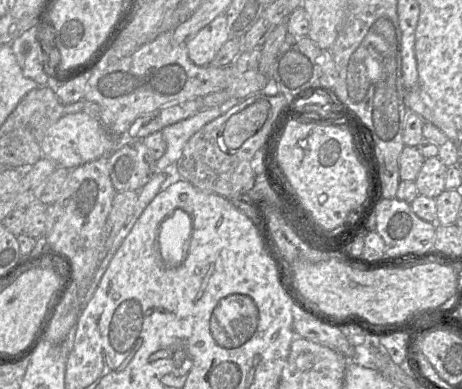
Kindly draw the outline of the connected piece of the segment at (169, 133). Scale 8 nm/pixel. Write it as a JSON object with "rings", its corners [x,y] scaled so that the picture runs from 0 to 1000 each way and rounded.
{"rings":[[[496,252],[483,267],[450,280],[435,280],[418,298],[355,326],[348,339],[359,362],[353,401],[338,414],[340,440],[366,440],[392,401],[405,362],[442,321],[489,290],[528,254]]]}

